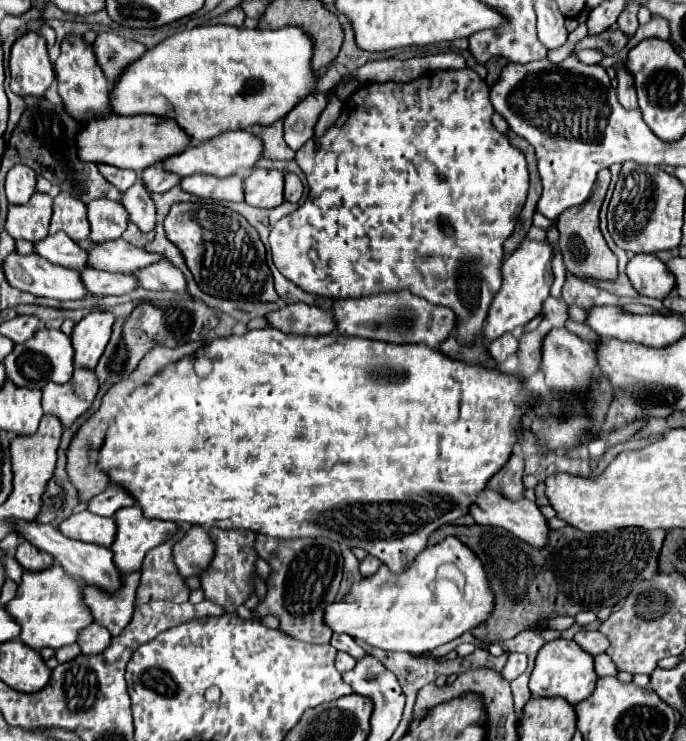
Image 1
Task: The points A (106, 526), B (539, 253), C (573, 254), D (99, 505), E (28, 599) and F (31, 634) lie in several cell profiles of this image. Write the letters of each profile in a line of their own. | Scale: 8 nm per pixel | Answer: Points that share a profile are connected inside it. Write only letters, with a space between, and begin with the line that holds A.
A
B
C
D
E F

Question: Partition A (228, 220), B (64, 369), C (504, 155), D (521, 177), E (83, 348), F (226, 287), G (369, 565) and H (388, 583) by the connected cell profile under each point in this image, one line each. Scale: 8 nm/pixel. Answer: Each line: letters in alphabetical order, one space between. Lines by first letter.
A F
B
C D
E
G
H

